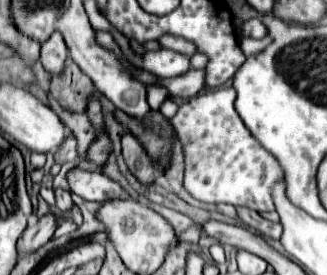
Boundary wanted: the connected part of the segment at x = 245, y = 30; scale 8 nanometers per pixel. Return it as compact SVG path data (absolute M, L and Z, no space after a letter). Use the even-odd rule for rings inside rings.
M250 19L250 21L246 21L246 23L242 25L242 31L240 31L240 35L252 37L252 39L262 39L266 33L268 33L268 29L266 29L266 25L264 25L260 19Z

